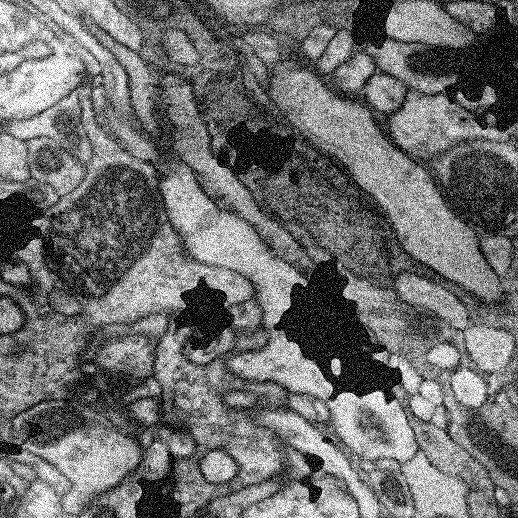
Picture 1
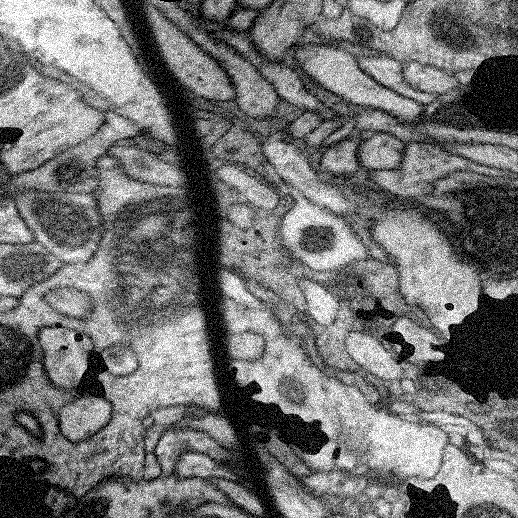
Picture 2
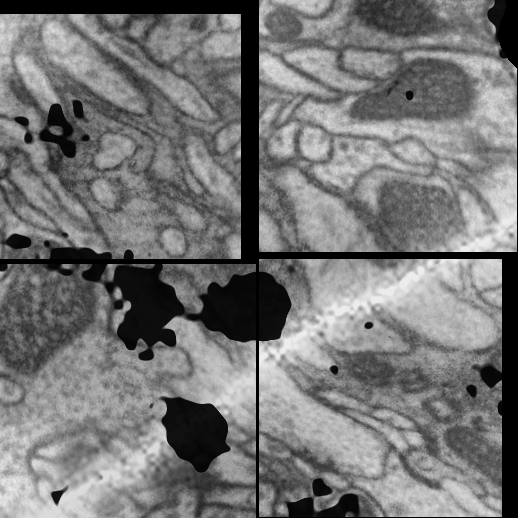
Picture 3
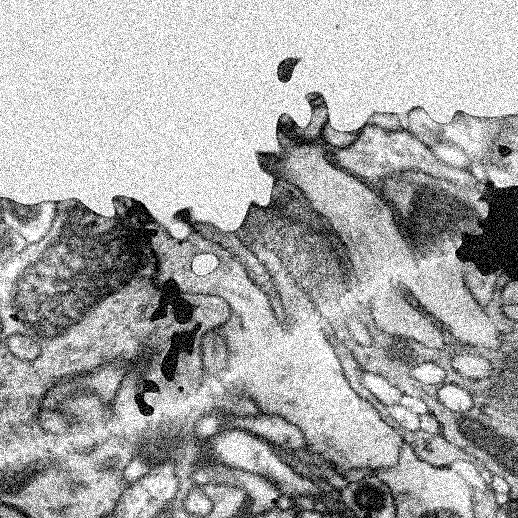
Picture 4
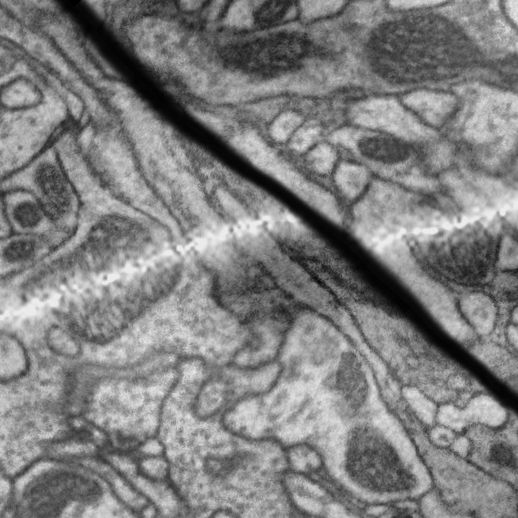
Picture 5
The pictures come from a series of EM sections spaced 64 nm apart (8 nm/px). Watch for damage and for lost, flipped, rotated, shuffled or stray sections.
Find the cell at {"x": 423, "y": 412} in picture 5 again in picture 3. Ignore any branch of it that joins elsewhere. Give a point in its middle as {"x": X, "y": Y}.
{"x": 335, "y": 398}

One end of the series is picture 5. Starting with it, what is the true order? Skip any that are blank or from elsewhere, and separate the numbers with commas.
5, 1, 4, 3, 2

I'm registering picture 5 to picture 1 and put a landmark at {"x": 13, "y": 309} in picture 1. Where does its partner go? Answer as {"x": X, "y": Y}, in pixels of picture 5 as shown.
{"x": 14, "y": 353}

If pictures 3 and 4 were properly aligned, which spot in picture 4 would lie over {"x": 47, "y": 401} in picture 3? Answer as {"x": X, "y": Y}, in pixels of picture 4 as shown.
{"x": 67, "y": 358}

